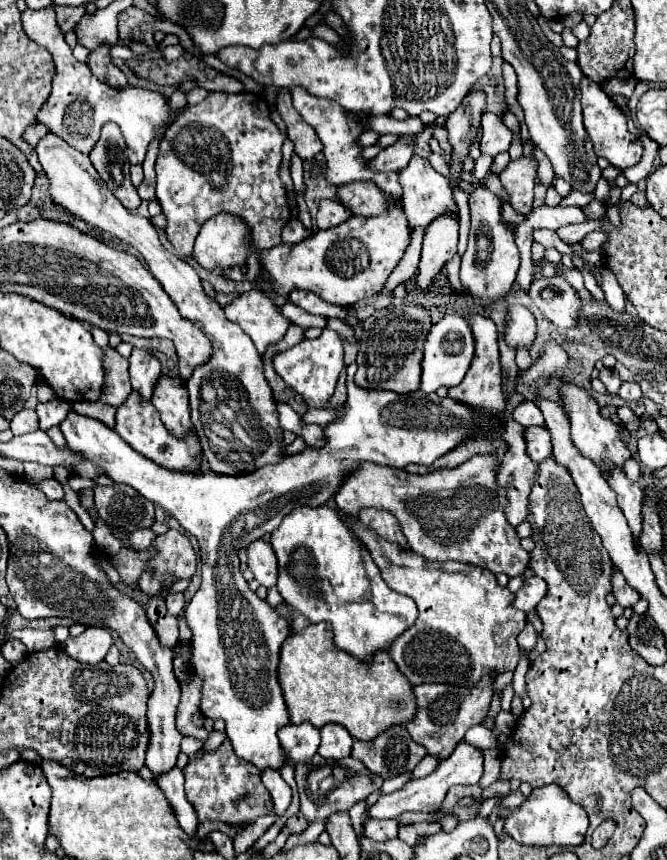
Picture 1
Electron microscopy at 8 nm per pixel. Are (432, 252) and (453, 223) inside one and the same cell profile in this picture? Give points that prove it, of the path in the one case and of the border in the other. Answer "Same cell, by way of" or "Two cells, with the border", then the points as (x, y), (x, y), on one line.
Same cell, by way of (438, 238)

